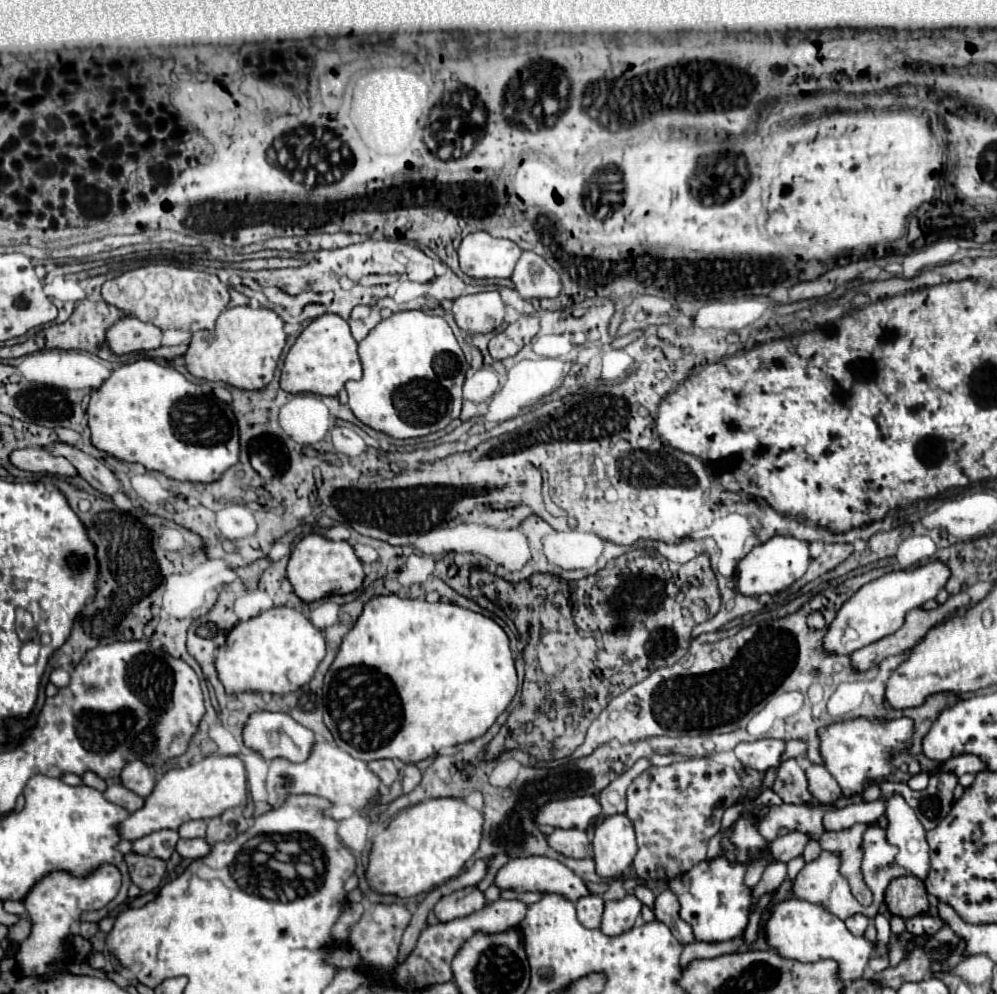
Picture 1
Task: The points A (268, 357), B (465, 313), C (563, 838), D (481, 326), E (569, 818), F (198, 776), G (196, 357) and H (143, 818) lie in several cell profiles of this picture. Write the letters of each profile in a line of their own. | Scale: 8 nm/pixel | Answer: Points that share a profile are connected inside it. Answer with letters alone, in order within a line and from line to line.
A G
B D
C
E
F H

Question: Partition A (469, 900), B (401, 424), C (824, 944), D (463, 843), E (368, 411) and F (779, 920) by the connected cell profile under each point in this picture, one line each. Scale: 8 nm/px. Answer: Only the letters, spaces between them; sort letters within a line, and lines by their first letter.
A
B E
C F
D

